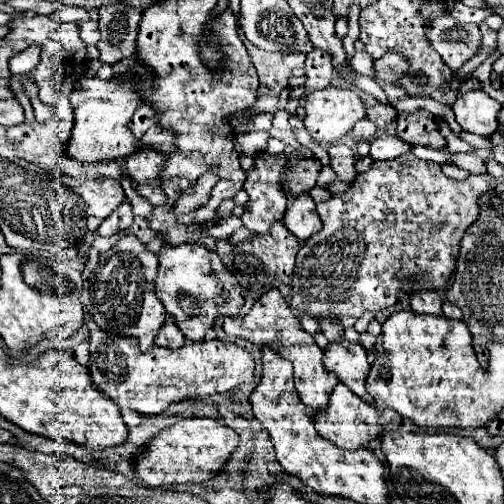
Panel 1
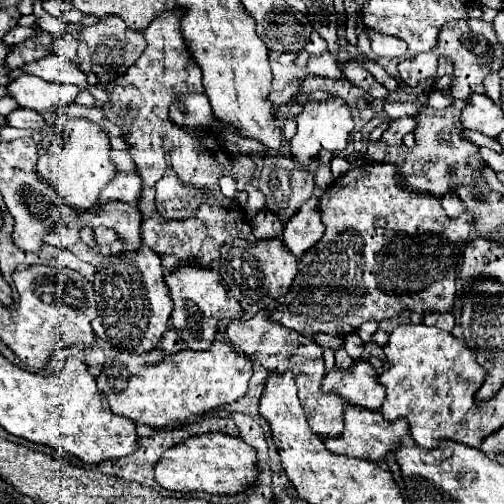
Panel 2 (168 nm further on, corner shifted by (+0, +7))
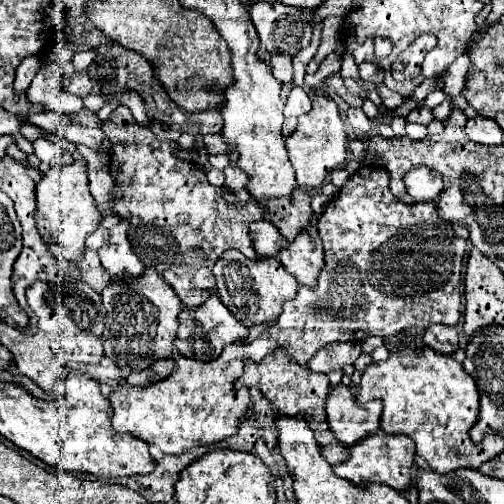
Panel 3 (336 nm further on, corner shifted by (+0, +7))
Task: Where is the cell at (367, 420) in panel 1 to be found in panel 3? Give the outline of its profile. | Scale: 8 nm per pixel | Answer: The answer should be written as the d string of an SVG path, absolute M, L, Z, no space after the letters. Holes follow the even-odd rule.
M379 430L373 436L361 440L361 444L353 444L353 448L349 448L349 458L333 466L333 472L339 478L347 478L355 484L383 482L395 490L405 490L411 482L413 456L415 456L415 444L413 440L409 440L409 436L385 436L385 432Z

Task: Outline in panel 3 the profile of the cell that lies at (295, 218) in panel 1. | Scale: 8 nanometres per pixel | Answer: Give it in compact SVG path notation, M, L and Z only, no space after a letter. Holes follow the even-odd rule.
M315 226L299 232L295 240L279 252L279 260L283 266L297 278L299 284L317 286L319 270L323 268L323 244Z

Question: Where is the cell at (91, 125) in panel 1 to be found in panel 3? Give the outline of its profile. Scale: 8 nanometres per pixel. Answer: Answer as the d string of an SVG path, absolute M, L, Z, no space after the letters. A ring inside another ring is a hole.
M75 160L73 164L51 164L51 170L43 174L41 182L35 186L37 196L37 230L43 240L57 244L55 256L61 264L77 264L85 248L87 236L97 228L101 212L89 192L87 162Z

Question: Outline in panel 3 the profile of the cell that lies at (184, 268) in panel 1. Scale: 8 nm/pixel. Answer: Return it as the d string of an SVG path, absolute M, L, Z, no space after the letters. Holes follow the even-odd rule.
M213 294L213 296L209 296L209 300L205 300L205 304L197 306L197 308L181 310L175 348L183 356L207 362L207 360L215 360L221 354L223 344L243 340L243 338L247 338L247 328L229 312L229 308L219 300L219 296Z

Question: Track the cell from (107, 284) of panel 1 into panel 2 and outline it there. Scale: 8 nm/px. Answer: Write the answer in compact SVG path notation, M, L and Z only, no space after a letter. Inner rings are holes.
M147 248L137 254L107 258L101 266L97 266L93 288L99 308L99 314L93 320L97 338L109 342L117 350L135 354L151 352L153 348L157 348L157 344L163 340L163 334L169 330L167 320L171 316L173 302L163 280L161 260L153 250Z

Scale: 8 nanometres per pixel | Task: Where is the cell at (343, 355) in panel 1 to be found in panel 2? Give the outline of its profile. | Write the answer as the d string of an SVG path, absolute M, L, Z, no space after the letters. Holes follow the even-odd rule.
M365 360L355 362L347 372L339 368L327 372L323 392L335 392L343 402L373 412L377 412L385 400L385 388L377 384L375 368Z

